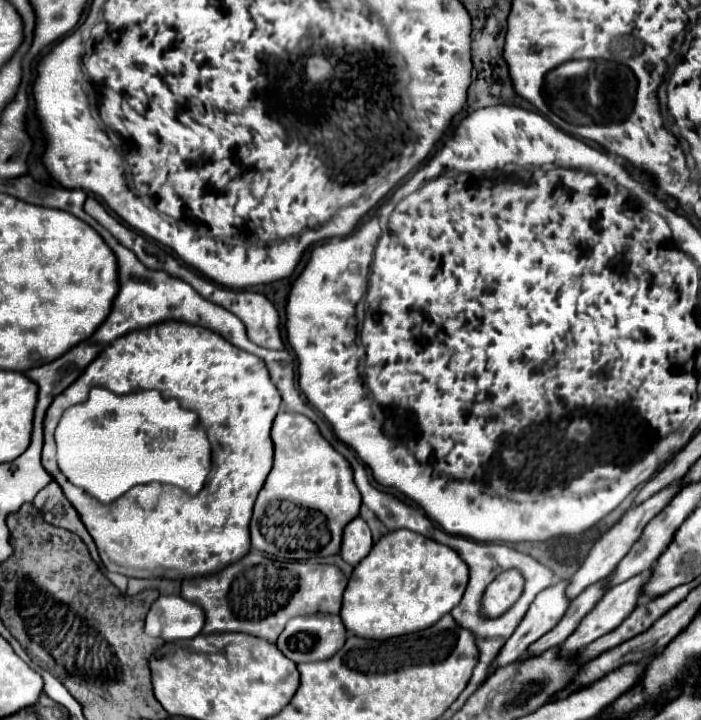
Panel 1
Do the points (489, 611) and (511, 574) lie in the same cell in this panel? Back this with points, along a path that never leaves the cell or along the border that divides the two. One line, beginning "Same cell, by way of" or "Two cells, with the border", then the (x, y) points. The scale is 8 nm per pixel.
Same cell, by way of (501, 601)

